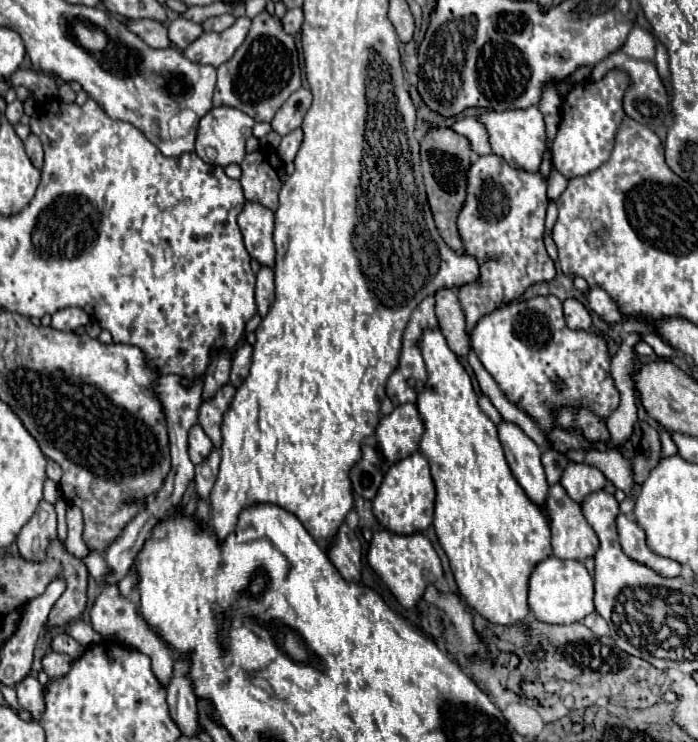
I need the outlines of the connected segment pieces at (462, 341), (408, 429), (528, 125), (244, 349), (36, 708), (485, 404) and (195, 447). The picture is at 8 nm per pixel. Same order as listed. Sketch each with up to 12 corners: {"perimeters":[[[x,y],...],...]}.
{"perimeters":[[[453,289],[435,293],[435,313],[451,351],[467,357],[465,315]],[[413,403],[381,417],[375,433],[391,463],[415,453],[421,421]],[[535,105],[479,119],[495,155],[539,171],[547,137]],[[249,343],[241,345],[231,359],[231,385],[237,389],[249,375]],[[35,677],[17,685],[21,709],[41,719],[45,709],[45,687]],[[479,397],[479,405],[483,413],[499,425],[503,417],[493,407],[489,397]],[[201,425],[189,429],[189,459],[197,465],[213,449]]]}

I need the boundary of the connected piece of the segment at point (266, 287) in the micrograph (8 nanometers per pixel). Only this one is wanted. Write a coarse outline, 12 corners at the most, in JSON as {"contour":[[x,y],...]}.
{"contour":[[273,269],[257,273],[257,313],[267,315],[275,297]]}

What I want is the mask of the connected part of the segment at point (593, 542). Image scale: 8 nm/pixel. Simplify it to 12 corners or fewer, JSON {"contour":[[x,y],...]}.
{"contour":[[557,483],[545,505],[553,555],[585,561],[599,549],[581,507]]}

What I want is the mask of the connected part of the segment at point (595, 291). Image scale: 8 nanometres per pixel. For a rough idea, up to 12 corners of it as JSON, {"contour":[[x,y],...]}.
{"contour":[[589,287],[589,307],[607,323],[617,325],[627,317],[601,289]]}

